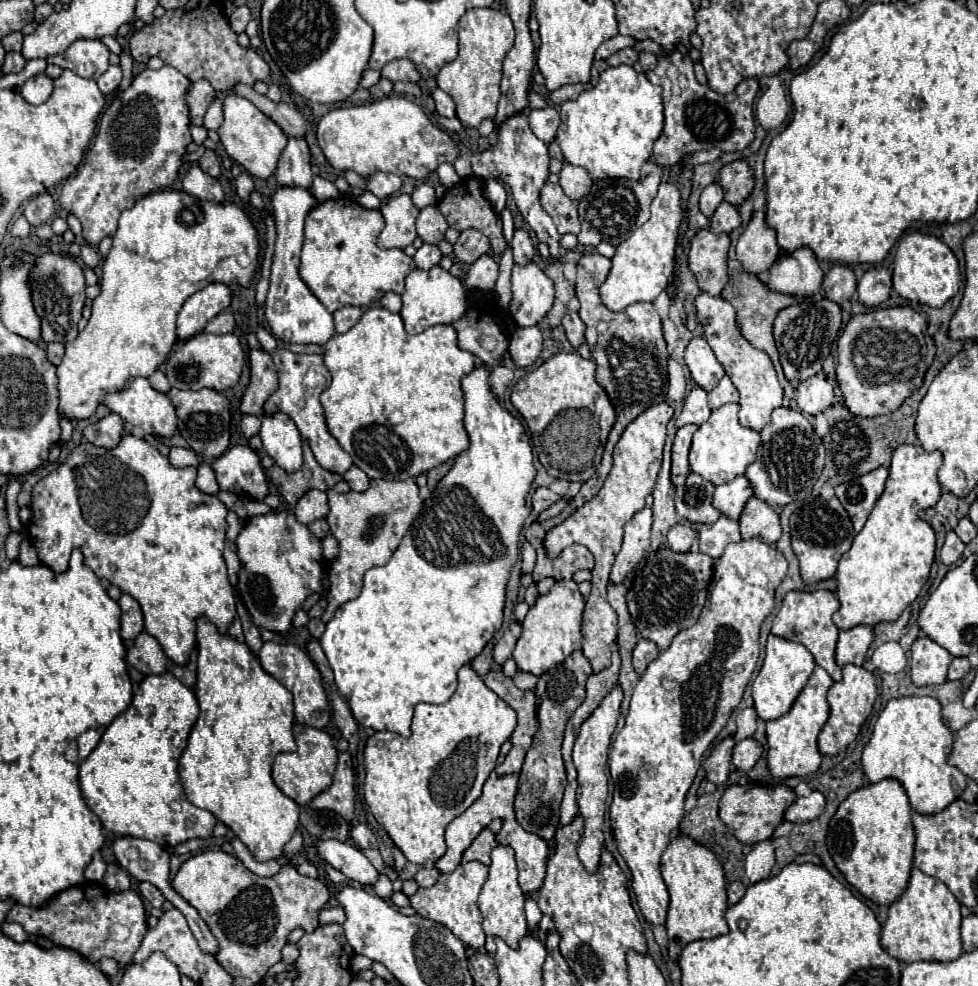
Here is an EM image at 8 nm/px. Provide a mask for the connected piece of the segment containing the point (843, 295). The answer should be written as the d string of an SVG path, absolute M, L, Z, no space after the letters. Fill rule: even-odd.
M834 264L824 276L824 296L836 304L850 300L856 292L856 276L848 266Z

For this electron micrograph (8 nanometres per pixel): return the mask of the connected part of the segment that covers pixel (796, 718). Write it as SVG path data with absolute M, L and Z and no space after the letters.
M816 666L814 674L810 676L810 680L804 686L804 690L800 692L800 696L796 698L790 712L780 716L778 720L768 722L768 726L766 726L768 756L766 758L768 758L768 770L774 778L778 778L778 780L792 778L792 776L804 778L808 774L814 774L820 768L822 754L818 752L816 738L830 714L830 708L826 702L826 692L832 684L834 684L834 680L830 678L830 674L826 670L822 670L820 666Z

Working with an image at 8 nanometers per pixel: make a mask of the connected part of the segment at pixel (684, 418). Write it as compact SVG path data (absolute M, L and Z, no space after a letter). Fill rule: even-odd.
M694 386L690 390L690 394L686 396L686 402L684 402L684 408L682 408L682 414L676 418L676 426L686 426L686 424L702 424L706 422L710 416L710 408L708 408L708 394L700 388L700 386Z

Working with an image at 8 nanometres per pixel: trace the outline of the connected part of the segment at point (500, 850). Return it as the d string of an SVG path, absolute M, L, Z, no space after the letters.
M496 846L492 850L492 864L490 864L490 876L482 886L480 898L478 898L478 908L484 916L484 932L490 936L498 936L508 946L516 946L524 934L528 934L526 928L526 918L524 918L524 892L518 886L518 870L516 870L516 860L514 860L514 850L510 846Z

